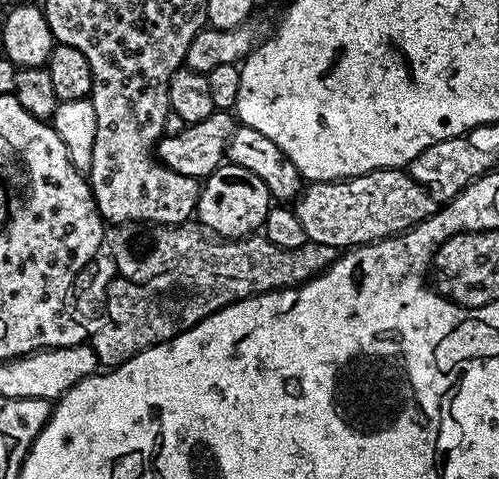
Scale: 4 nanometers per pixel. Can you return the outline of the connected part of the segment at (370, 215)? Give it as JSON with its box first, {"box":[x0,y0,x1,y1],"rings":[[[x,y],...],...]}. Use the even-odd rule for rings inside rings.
{"box":[296,168,440,250],"rings":[[[377,168],[368,174],[351,176],[349,180],[320,180],[303,187],[297,201],[296,211],[300,226],[311,244],[323,244],[339,250],[358,248],[361,244],[375,244],[389,236],[400,236],[410,228],[424,222],[440,207],[439,201],[420,182],[410,177],[409,171],[401,168]]]}

